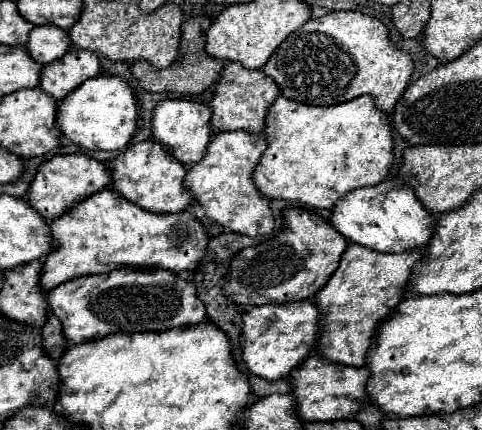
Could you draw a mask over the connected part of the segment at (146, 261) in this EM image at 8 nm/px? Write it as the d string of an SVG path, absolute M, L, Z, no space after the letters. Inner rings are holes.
M101 189L81 201L77 207L51 221L53 251L45 257L39 275L39 287L51 291L63 281L81 275L109 273L119 267L155 267L173 273L191 271L207 247L207 233L189 211L149 213L121 195Z

